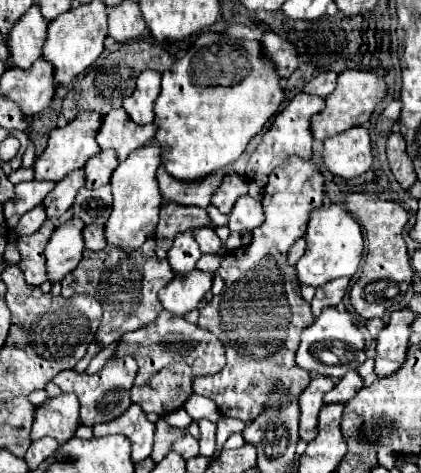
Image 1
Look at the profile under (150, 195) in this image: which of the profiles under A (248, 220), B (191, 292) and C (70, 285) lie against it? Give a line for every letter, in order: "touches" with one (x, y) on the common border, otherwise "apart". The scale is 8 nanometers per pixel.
A: apart
B: apart
C: touches (129, 250)

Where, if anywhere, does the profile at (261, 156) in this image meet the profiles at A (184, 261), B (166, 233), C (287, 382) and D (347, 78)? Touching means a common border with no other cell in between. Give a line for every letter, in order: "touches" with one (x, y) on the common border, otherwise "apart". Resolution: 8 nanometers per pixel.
A: apart
B: apart
C: touches (285, 163)
D: touches (312, 116)

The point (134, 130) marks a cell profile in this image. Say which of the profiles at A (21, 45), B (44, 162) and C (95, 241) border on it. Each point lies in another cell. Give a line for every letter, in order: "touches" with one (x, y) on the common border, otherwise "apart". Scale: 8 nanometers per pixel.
A: apart
B: touches (96, 132)
C: apart

